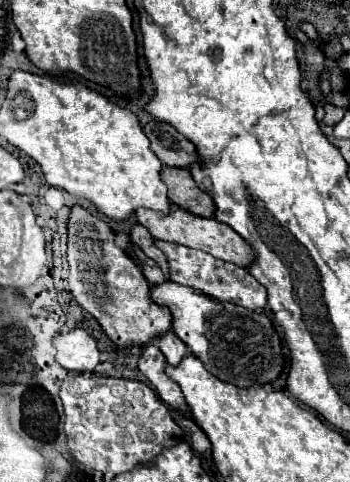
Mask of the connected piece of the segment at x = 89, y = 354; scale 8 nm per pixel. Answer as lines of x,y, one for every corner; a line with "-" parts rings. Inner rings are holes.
80,327
56,335
52,343
58,351
56,361
68,371
90,373
100,363
100,351
96,347
96,341

